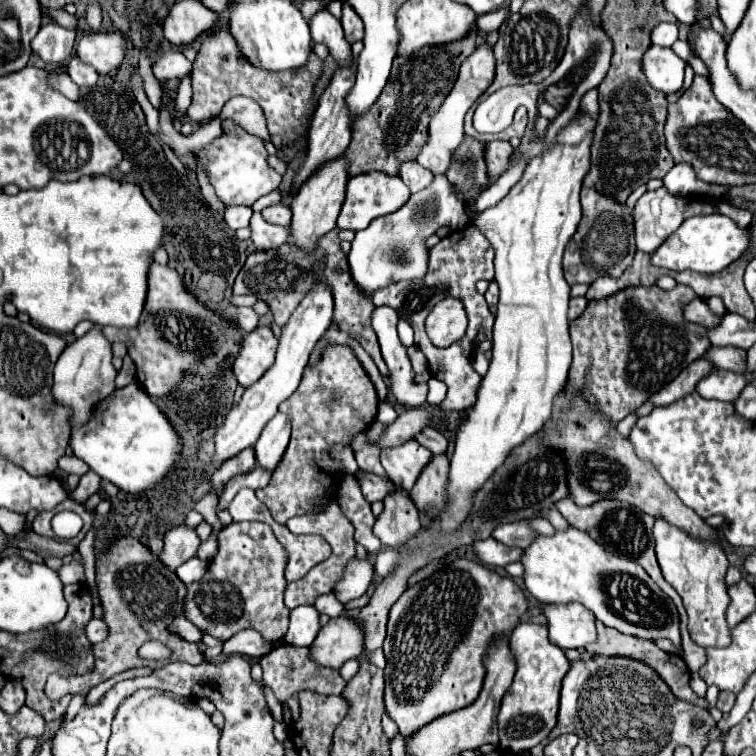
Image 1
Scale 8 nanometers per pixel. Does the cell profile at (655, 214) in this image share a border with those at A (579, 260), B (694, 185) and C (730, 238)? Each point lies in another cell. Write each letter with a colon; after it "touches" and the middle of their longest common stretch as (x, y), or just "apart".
A: touches (634, 230)
B: touches (681, 195)
C: touches (679, 227)

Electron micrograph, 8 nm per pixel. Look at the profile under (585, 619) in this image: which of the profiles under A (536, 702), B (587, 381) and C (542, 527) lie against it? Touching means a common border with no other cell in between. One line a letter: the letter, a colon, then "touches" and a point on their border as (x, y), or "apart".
A: touches (550, 640)
B: apart
C: apart

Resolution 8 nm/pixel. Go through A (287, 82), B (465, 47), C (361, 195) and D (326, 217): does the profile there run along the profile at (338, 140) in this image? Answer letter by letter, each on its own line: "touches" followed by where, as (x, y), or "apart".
A: touches (309, 121)
B: touches (350, 138)
C: apart
D: touches (316, 168)

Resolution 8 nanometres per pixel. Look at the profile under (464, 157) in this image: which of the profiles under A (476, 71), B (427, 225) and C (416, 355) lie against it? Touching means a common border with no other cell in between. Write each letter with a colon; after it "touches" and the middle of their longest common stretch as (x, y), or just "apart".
A: touches (453, 153)
B: touches (458, 187)
C: apart

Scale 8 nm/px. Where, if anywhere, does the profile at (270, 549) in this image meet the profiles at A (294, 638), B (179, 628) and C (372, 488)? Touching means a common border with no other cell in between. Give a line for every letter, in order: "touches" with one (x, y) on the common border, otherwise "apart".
A: touches (287, 623)
B: touches (194, 624)
C: apart

